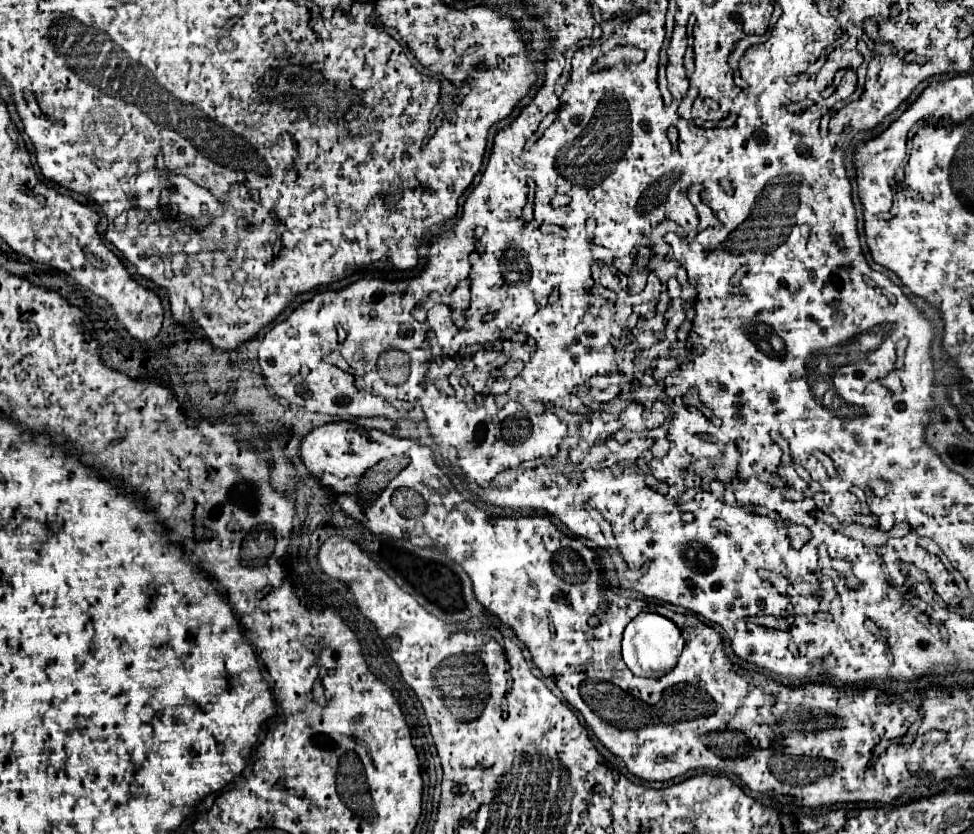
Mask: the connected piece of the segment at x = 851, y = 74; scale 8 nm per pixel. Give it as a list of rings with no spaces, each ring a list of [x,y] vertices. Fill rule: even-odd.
[[[852,64],[852,68],[850,68],[839,86],[835,89],[834,93],[825,100],[824,105],[829,110],[832,109],[833,105],[841,100],[846,100],[856,89],[857,86],[857,74],[856,70],[860,66],[860,64]]]

